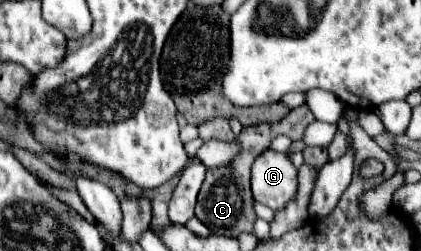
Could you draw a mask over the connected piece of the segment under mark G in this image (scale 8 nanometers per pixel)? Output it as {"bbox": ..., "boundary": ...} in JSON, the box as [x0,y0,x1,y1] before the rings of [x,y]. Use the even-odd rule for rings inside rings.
{"bbox":[252,151,298,211],"boundary":[[[264,151],[252,165],[252,195],[272,211],[288,203],[298,187],[298,171],[286,153]]]}

